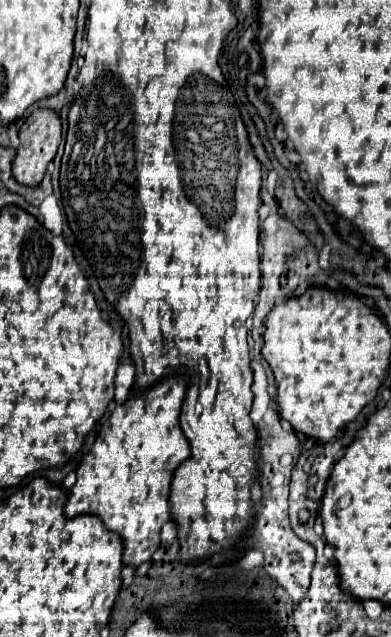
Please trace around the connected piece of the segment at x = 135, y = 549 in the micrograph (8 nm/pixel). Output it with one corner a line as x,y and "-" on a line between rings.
167,376
149,390
133,390
135,398
129,398
125,404
119,404
105,426
101,426
91,450
83,456
77,468
77,482
71,488
65,516
75,518
81,514
99,516
101,522
117,532
123,540
123,566
139,568
143,562
151,562
155,550
161,546
159,534
163,524
171,518
169,508
169,488
175,468
189,458
189,442
179,426
179,410
187,390
187,380
183,376

